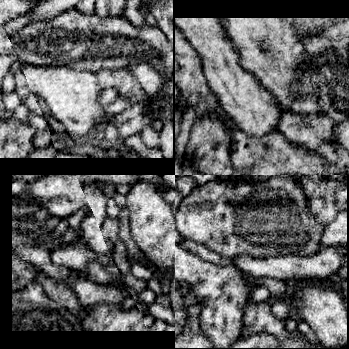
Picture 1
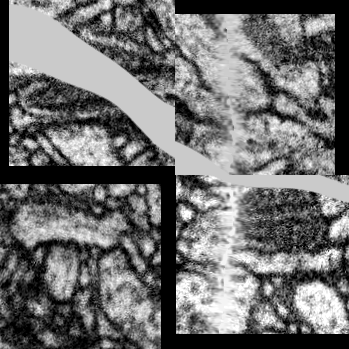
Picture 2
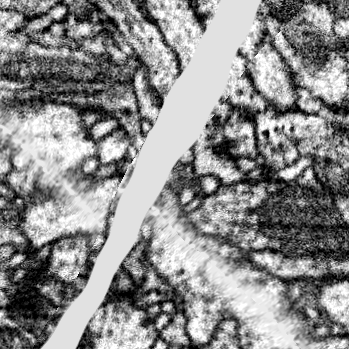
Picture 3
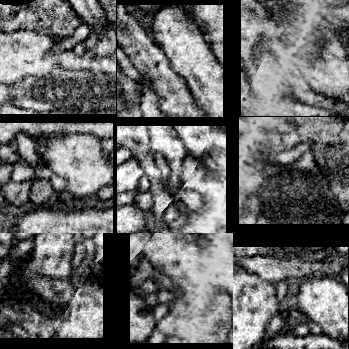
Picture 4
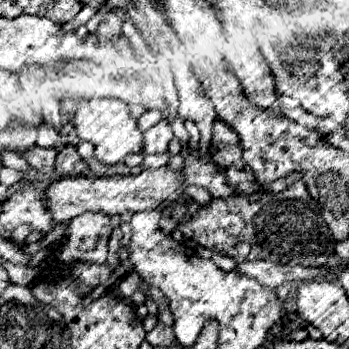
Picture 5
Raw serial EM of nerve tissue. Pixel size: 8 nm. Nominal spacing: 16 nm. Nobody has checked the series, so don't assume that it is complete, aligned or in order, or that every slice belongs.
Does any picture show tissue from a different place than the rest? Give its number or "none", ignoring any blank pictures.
none

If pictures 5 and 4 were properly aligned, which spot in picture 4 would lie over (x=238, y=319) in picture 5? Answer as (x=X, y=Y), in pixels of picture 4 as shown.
(x=237, y=313)

